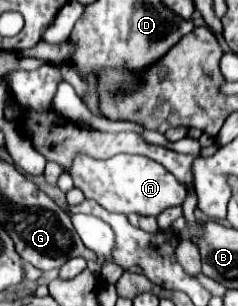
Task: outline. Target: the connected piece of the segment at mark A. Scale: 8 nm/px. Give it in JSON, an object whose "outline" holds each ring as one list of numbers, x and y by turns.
{"outline":[[81,155,71,167,75,187,79,187,87,199,95,199,101,207,115,213,139,213,157,217,163,209,183,205,187,189,157,161,139,155,115,155,111,159,91,159]]}

